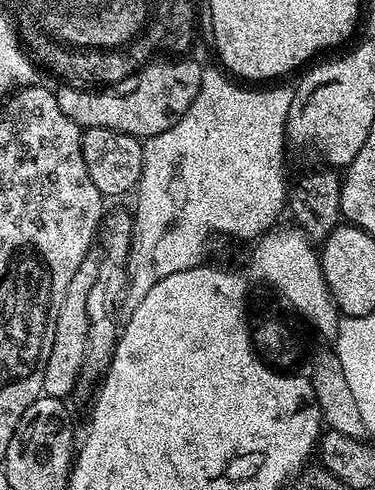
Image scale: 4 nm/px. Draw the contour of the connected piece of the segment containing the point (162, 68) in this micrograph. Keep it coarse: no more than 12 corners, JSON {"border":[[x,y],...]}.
{"border":[[153,60],[129,93],[57,88],[62,115],[156,137],[186,115],[202,65]]}

